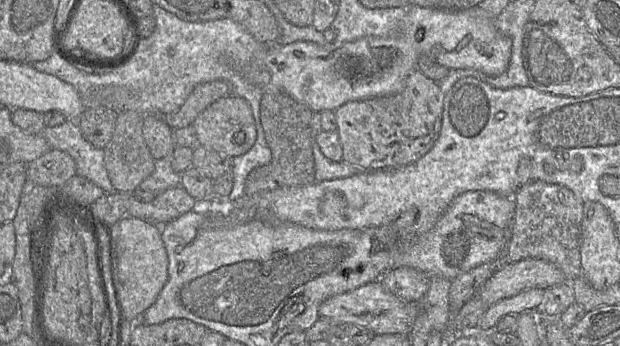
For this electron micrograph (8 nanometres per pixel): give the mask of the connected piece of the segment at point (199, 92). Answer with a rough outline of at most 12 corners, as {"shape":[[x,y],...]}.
{"shape":[[214,80],[197,85],[182,106],[159,115],[173,130],[192,125],[231,85]]}

